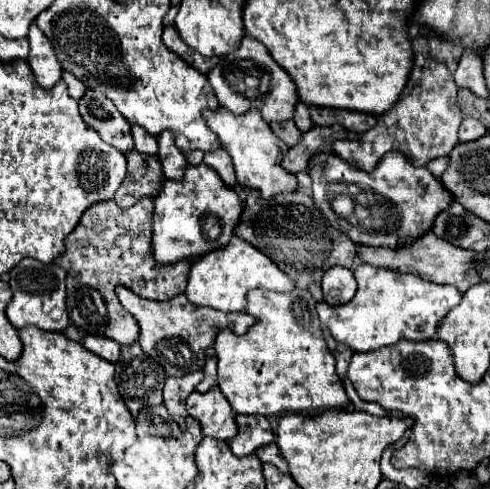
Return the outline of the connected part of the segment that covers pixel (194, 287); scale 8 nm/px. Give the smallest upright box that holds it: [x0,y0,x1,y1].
[185,236,293,312]

